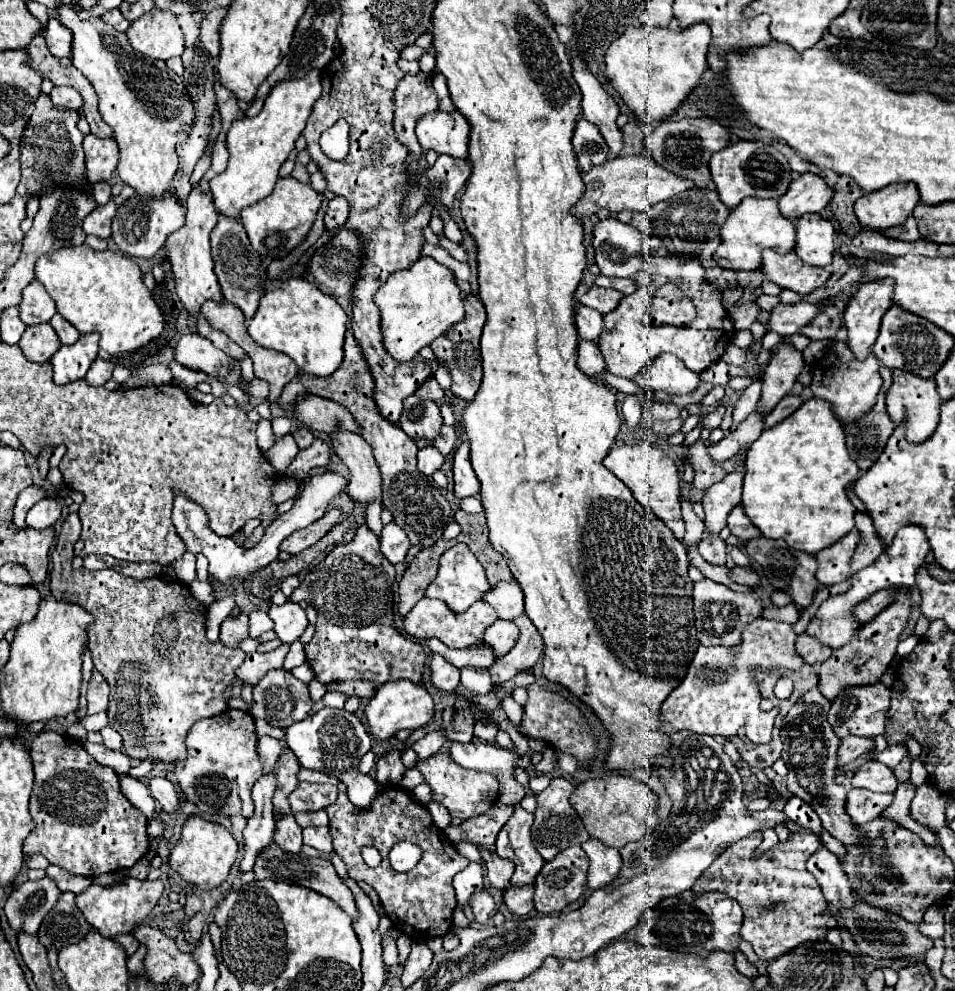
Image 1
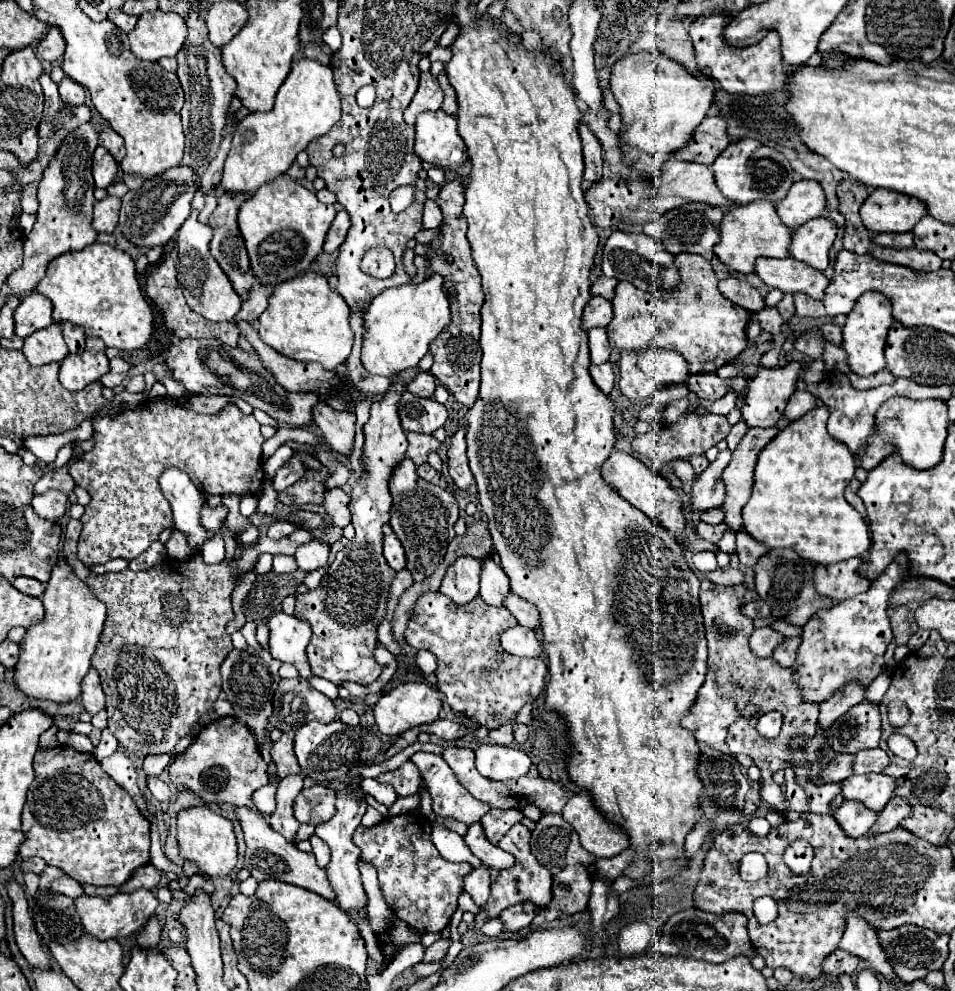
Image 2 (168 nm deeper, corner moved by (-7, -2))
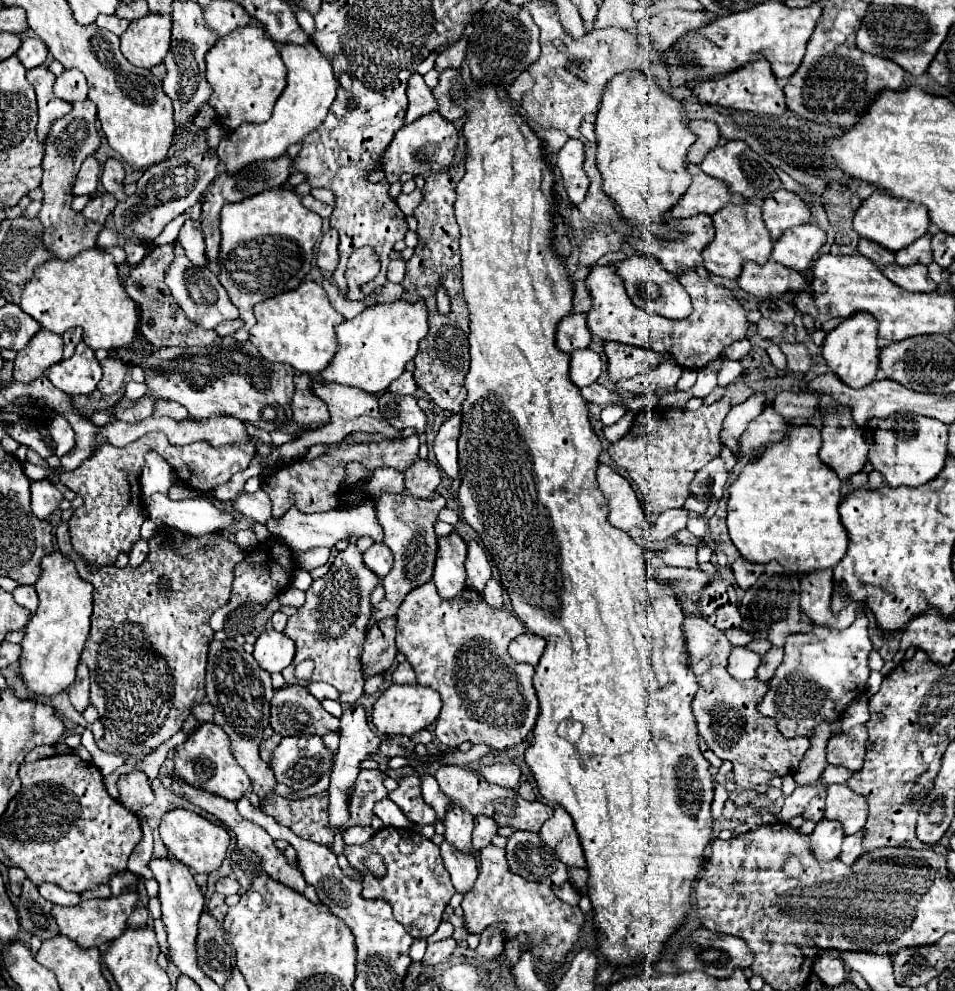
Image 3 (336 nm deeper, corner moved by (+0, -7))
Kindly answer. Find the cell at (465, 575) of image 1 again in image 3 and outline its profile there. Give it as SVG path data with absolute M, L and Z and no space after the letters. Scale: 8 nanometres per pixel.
M451 532L449 536L441 536L437 540L433 582L437 584L441 598L451 600L465 588L465 556L467 544L457 532Z

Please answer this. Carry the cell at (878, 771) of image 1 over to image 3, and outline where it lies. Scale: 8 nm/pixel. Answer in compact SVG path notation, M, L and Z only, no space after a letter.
M831 784L827 786L825 818L841 822L845 836L855 834L861 830L861 826L865 826L867 800L859 794L853 794L845 784Z

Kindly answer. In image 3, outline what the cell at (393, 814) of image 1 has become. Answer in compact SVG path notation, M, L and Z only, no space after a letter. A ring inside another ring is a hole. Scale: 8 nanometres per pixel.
M381 828L369 842L361 846L345 846L345 856L349 860L349 866L363 876L363 898L387 900L393 906L397 922L401 922L413 938L427 938L437 930L441 914L455 894L449 872L445 870L439 856L439 846L435 846L429 838L421 836L415 830ZM369 854L379 854L385 860L385 878L377 880L367 872L367 868L363 866L363 858Z

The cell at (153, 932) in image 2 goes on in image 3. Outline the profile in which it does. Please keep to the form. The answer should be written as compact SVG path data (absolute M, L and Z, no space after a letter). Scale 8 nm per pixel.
M137 902L137 908L135 908L133 916L131 916L129 922L127 922L129 928L141 928L141 926L147 924L147 920L149 920L149 910L145 908L143 902Z

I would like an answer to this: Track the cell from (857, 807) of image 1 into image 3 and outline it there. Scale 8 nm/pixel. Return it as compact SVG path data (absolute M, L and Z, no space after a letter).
M823 818L817 822L813 830L813 836L809 840L809 850L813 850L813 856L819 862L829 862L839 856L841 840L843 840L841 824Z

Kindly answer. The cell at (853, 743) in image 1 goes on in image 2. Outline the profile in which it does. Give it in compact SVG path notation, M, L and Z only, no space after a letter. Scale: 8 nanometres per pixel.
M838 753L836 759L832 763L828 763L822 771L820 771L820 777L824 779L824 783L830 783L830 781L844 781L852 775L852 753Z

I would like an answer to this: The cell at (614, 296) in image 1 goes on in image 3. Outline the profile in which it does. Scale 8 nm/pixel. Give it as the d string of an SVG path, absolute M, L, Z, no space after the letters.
M571 314L561 318L557 324L557 334L555 334L557 348L565 354L571 354L573 350L587 348L591 342L591 332L587 328L585 314Z

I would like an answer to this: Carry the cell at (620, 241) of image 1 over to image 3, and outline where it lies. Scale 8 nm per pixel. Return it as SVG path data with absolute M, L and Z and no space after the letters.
M633 256L633 258L627 258L623 262L617 262L615 268L617 268L617 274L625 282L629 298L639 308L643 308L645 312L659 314L659 316L665 316L665 318L671 318L671 320L681 320L681 318L689 316L693 312L689 294L679 284L679 280L675 280L673 274L669 274L669 272L663 270L663 266L659 264L659 260L649 260L649 258L637 258L637 256Z

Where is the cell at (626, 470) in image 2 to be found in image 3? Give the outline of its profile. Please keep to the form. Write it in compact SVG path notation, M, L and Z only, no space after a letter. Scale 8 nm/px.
M599 464L597 466L597 484L603 496L607 498L609 506L609 522L621 530L629 528L647 528L643 506L637 498L637 492L631 488L631 484L617 474L611 466Z

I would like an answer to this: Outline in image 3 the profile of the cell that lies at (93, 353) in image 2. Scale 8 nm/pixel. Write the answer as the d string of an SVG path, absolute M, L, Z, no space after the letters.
M83 342L75 348L75 354L69 360L57 362L47 372L51 384L65 394L91 394L101 380L101 366L89 346Z

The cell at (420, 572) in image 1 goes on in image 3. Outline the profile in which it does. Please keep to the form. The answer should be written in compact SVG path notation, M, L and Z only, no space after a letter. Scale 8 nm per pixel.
M395 618L375 624L363 642L361 666L365 678L383 674L389 670L397 654L395 648Z

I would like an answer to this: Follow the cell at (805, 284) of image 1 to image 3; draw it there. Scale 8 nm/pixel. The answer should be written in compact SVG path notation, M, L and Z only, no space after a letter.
M771 260L765 264L743 262L737 284L751 296L769 298L785 292L799 292L807 284L807 280L797 270L789 270Z

